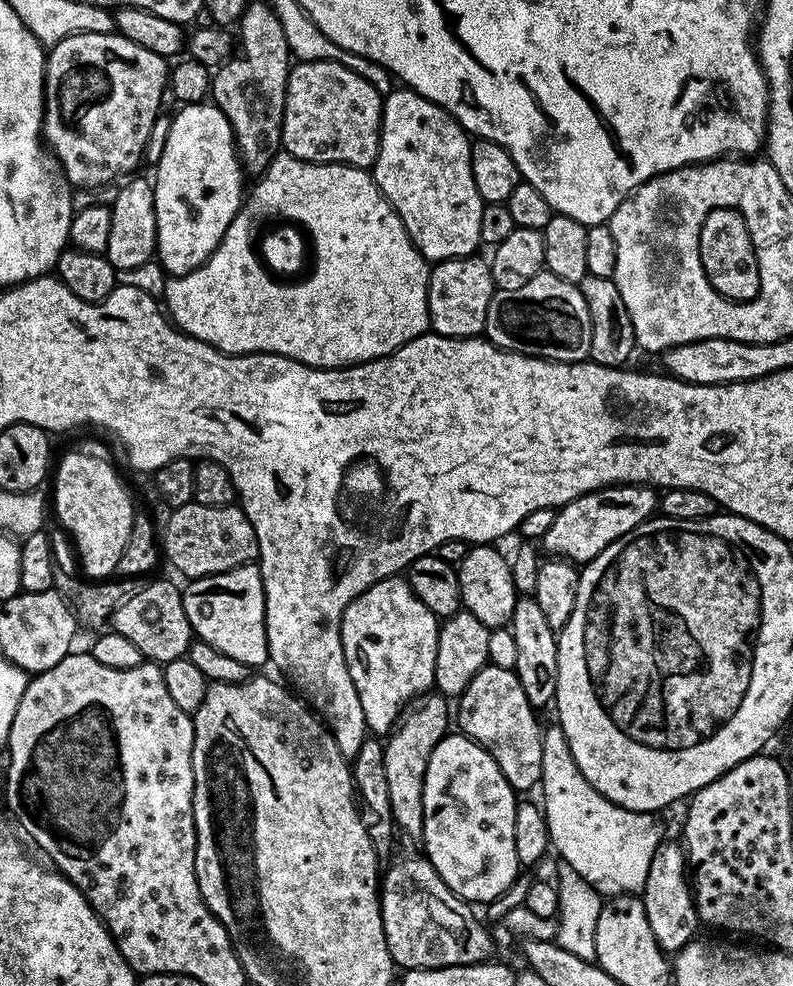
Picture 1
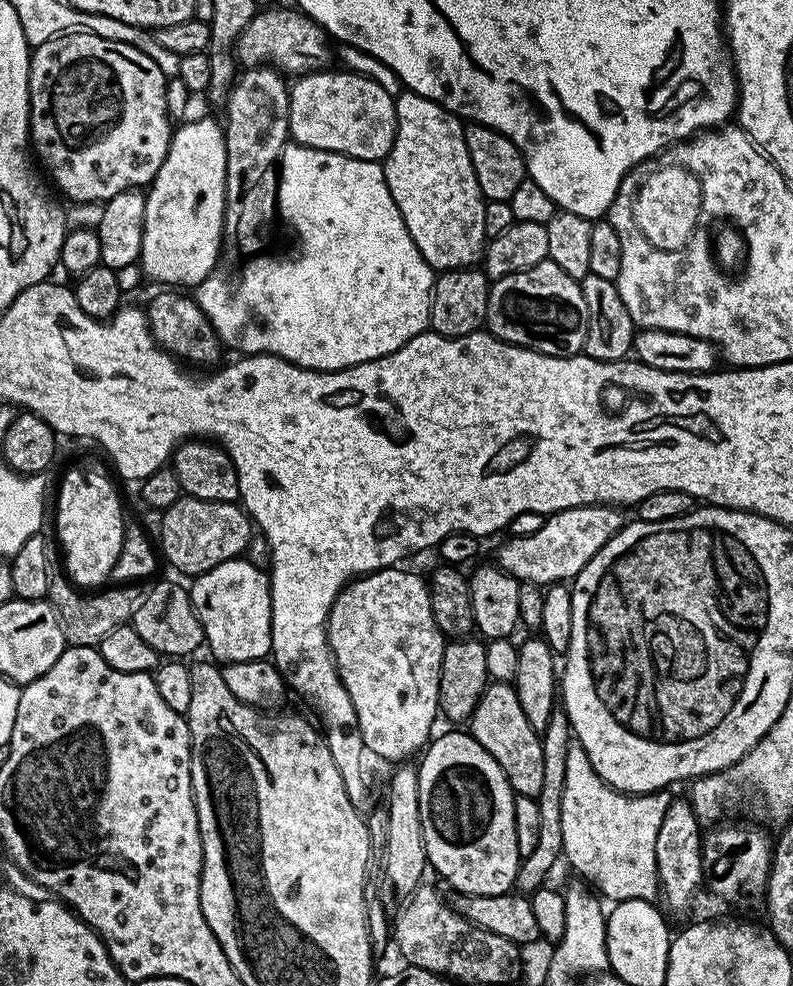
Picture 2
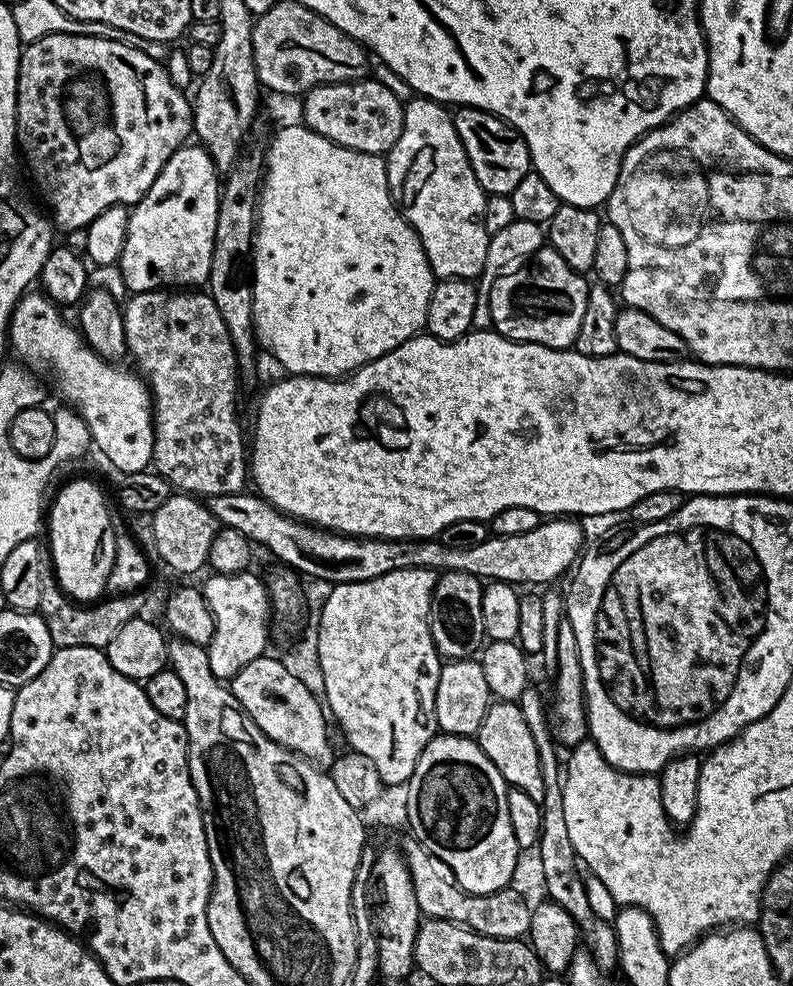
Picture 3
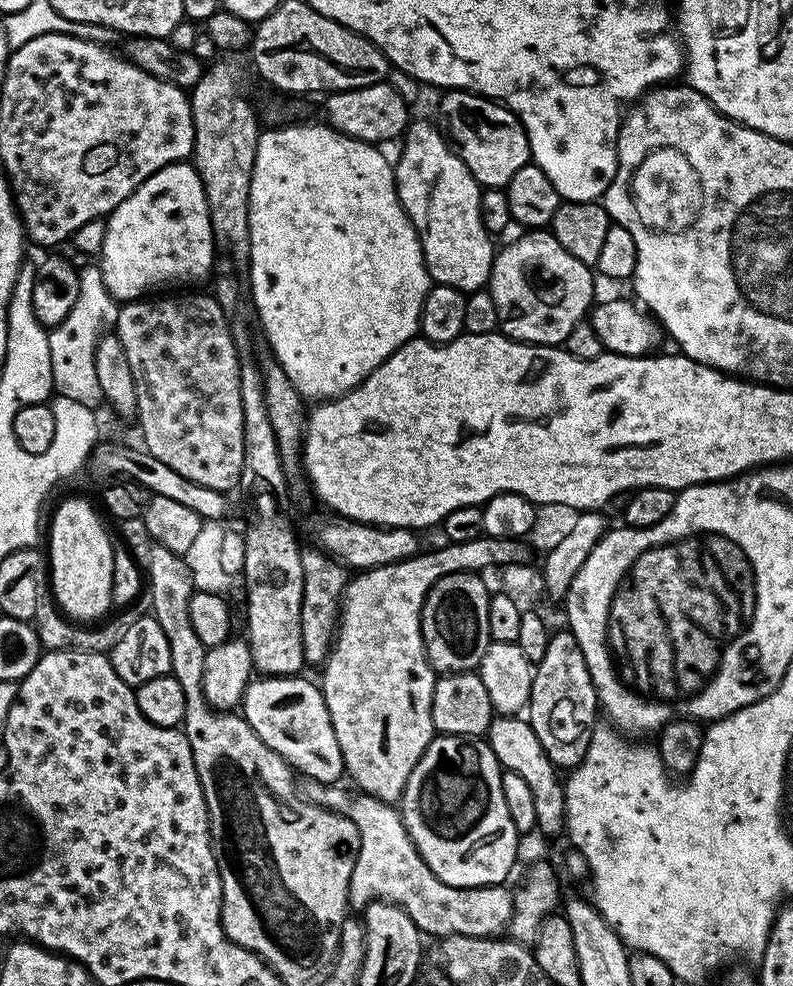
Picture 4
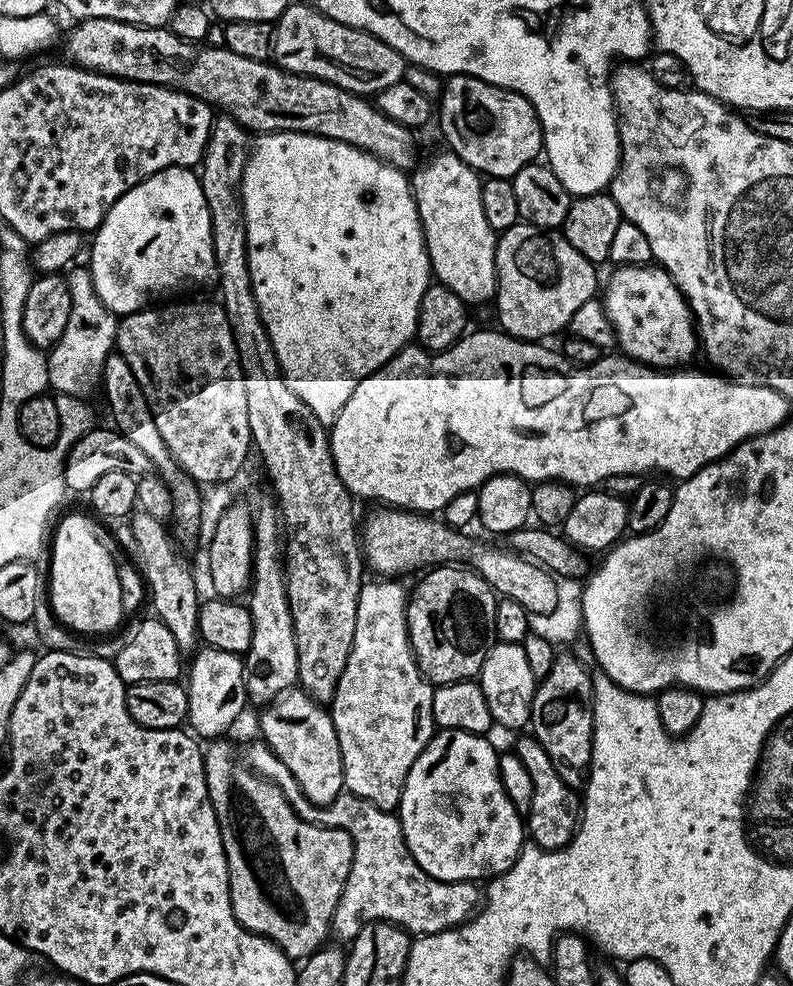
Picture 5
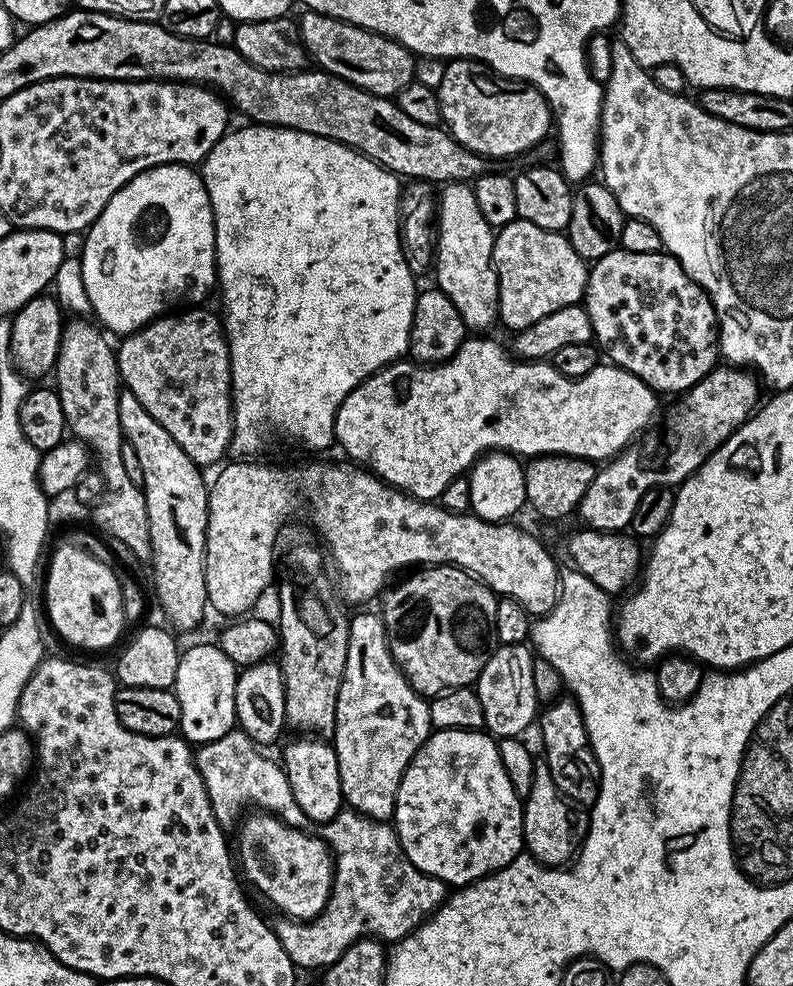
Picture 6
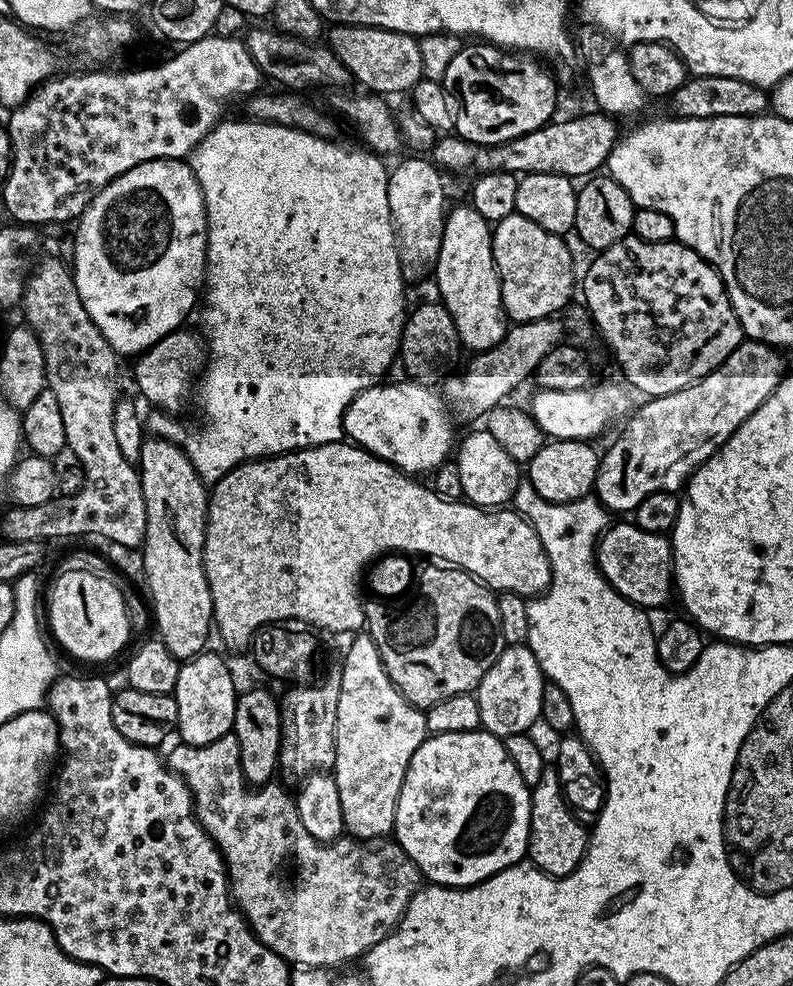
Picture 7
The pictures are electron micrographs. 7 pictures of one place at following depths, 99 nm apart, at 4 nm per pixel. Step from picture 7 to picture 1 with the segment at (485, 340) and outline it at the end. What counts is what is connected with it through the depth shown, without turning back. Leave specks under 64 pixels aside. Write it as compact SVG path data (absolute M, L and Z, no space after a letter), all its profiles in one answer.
M397 87L382 103L380 149L370 169L380 193L392 203L425 260L473 255L481 247L478 230L485 203L474 182L469 133L445 108L410 88Z

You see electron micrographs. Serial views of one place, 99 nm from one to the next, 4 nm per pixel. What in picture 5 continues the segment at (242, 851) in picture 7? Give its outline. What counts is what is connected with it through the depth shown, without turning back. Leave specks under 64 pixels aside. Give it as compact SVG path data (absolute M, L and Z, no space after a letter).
M256 738L242 752L242 756L252 771L282 790L294 814L298 814L302 822L346 830L346 834L350 834L354 846L352 869L332 919L332 932L337 936L337 941L351 942L364 924L375 920L396 924L413 937L438 934L471 920L481 907L482 888L479 883L470 880L435 880L426 874L426 870L422 870L422 866L418 866L404 841L399 815L382 810L374 806L374 802L358 798L347 790L340 792L334 802L326 805L310 802L310 798L306 798L302 792L302 786L298 786L298 778L290 774L286 762L282 762L282 758L278 758L278 754L274 754L272 747L265 744L263 739Z

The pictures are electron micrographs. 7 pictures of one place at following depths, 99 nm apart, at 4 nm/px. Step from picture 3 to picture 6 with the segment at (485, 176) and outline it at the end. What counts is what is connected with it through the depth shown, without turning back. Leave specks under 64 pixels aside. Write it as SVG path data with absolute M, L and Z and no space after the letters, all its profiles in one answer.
M449 60L438 89L443 127L462 146L493 161L520 156L553 131L552 111L543 94L523 80L490 74L478 60Z

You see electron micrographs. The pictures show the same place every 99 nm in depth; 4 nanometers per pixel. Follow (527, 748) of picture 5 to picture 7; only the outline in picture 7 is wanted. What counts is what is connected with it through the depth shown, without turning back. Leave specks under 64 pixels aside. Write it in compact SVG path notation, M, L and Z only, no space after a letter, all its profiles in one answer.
M545 767L542 778L538 778L538 782L531 785L531 790L527 859L548 876L569 876L580 865L588 848L589 833L564 801L564 790L560 787L555 767Z

